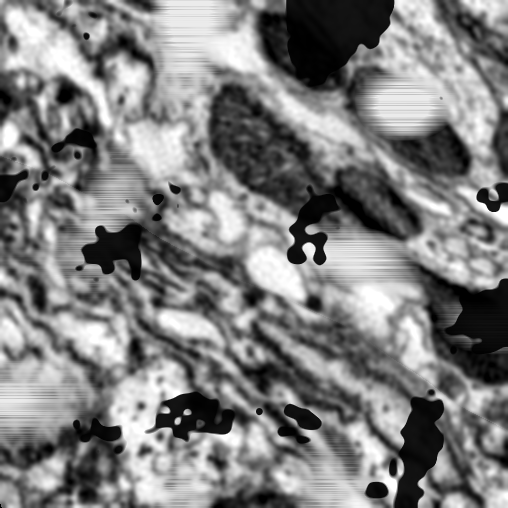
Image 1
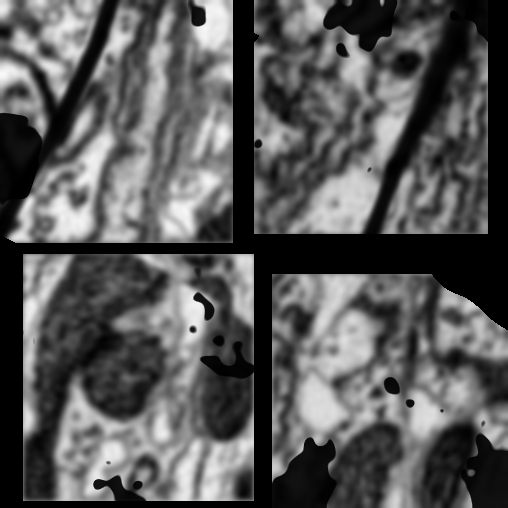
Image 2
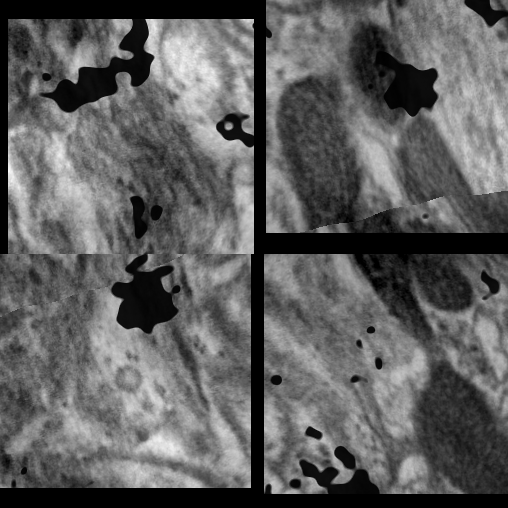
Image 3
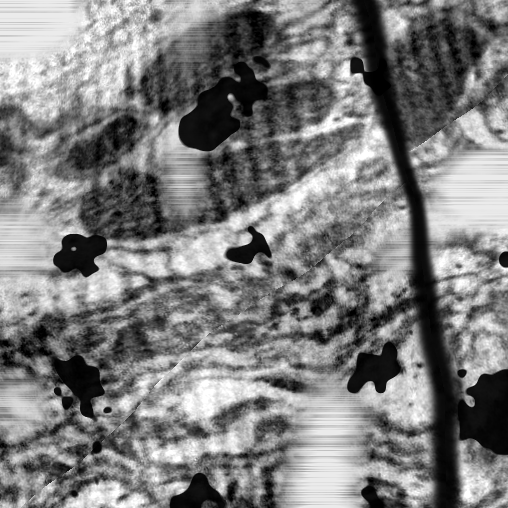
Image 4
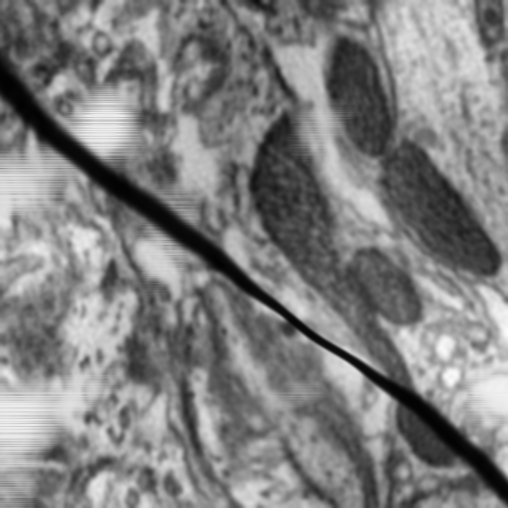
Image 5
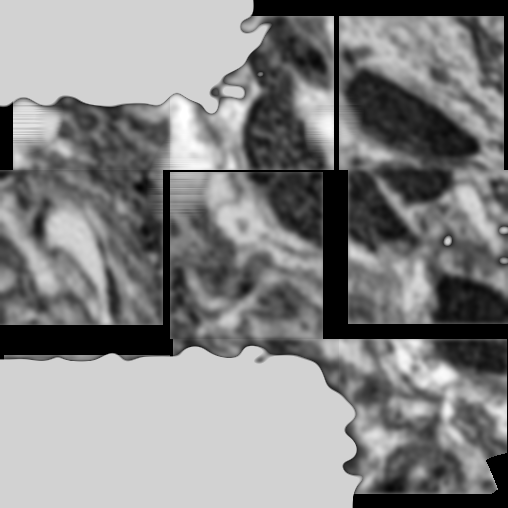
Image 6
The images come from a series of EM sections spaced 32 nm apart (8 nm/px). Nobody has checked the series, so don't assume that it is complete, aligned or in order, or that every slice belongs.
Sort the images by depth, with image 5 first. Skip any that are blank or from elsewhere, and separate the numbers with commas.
5, 1, 2, 3, 4, 6

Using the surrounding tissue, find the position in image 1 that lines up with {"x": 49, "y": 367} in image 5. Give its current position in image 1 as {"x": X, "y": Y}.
{"x": 111, "y": 479}

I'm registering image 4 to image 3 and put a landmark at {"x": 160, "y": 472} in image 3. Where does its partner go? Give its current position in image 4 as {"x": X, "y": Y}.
{"x": 467, "y": 361}

